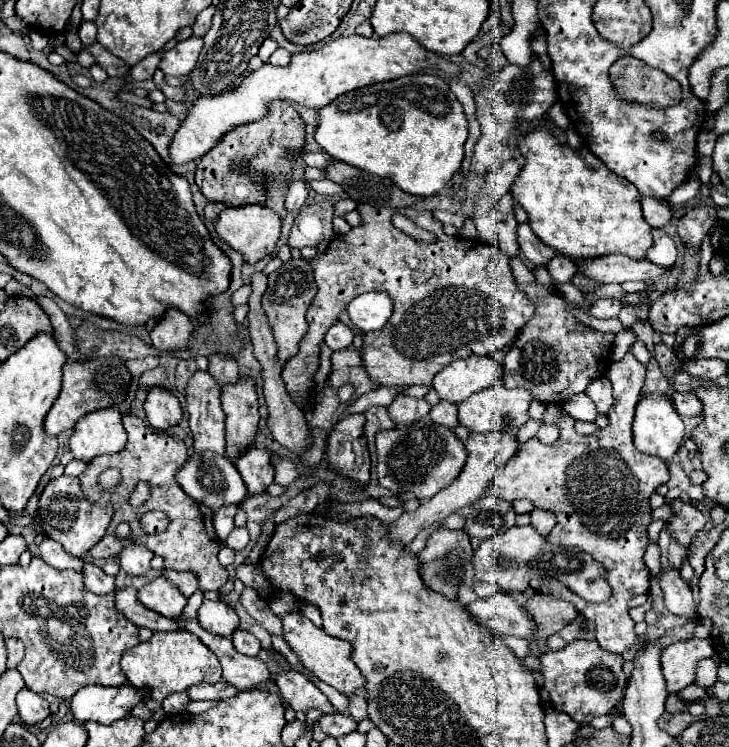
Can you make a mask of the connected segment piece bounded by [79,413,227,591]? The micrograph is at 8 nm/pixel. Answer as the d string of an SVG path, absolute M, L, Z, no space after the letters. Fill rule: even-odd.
M125 415L123 417L123 425L127 431L127 445L123 451L113 453L113 455L101 455L95 457L91 461L91 465L79 475L81 485L83 485L83 493L87 493L87 499L97 503L97 505L113 505L115 515L107 527L105 537L93 545L89 549L89 555L93 559L99 561L109 561L119 557L119 553L127 547L127 545L145 545L149 547L149 551L155 551L153 555L163 557L165 561L165 569L173 569L173 571L195 571L199 577L199 585L203 591L215 589L219 591L225 581L227 581L227 571L225 567L219 565L217 561L217 551L221 549L219 539L215 537L215 529L213 529L213 517L203 517L201 513L201 505L197 501L193 501L177 483L175 475L177 471L185 465L185 461L189 459L187 447L181 439L163 433L163 431L155 431L151 429L145 421L141 421L137 415ZM111 467L117 467L121 471L121 481L117 485L115 491L101 491L99 489L99 475ZM139 481L149 481L151 483L151 501L145 503L139 509L133 509L131 505L127 505L127 499L131 495L131 491L135 489L135 485ZM149 511L163 511L169 517L169 525L163 533L157 533L155 537L149 537L143 529L141 529L141 517ZM127 521L133 529L133 535L125 541L115 537L115 527Z

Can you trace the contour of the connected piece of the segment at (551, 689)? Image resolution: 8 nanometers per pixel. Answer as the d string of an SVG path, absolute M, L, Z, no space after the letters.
M573 641L565 649L545 651L541 655L543 687L557 711L567 713L577 723L591 723L595 717L607 715L621 705L627 687L623 663L625 659L621 655L603 651L595 641Z

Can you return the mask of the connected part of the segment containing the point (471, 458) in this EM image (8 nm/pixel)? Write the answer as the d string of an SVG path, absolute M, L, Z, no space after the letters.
M471 433L469 439L465 441L465 447L467 447L467 463L465 463L463 471L459 473L459 477L447 489L439 491L435 497L431 497L427 501L421 501L421 507L415 513L403 513L395 523L387 525L389 537L393 541L399 541L399 543L407 545L407 543L411 543L415 539L415 535L423 527L427 527L427 525L431 525L435 521L441 521L447 515L451 515L451 513L479 501L487 493L487 487L491 485L491 481L493 481L495 473L499 471L499 467L503 467L513 457L513 453L517 449L517 441L513 437L503 437L503 433L487 433L487 435Z

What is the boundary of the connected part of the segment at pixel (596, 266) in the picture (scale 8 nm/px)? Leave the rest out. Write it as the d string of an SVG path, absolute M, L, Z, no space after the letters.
M599 257L599 261L587 261L587 265L577 265L577 271L599 283L651 283L665 273L661 265L655 265L647 259L631 261L629 257Z

